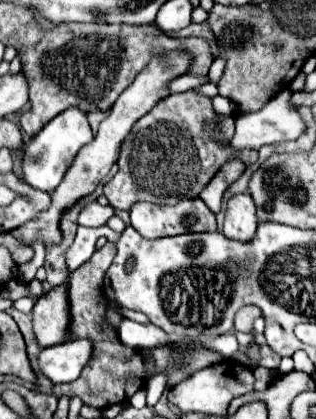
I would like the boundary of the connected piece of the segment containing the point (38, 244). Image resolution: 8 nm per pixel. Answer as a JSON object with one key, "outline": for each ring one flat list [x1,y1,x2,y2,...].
{"outline":[[34,241,34,257,32,257,28,263,18,265,18,279,20,279,22,283,28,283,28,281,34,279,36,269,44,263,44,253,46,253,46,249,44,249,42,241]]}

